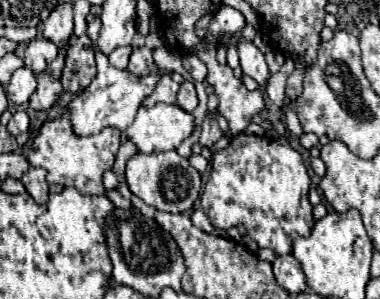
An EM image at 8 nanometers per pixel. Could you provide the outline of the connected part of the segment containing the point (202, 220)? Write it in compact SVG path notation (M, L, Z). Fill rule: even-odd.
M196 209L196 211L192 213L192 223L194 223L196 227L200 227L202 231L206 231L206 233L212 233L212 231L214 231L214 225L210 223L208 215L206 215L202 209Z

